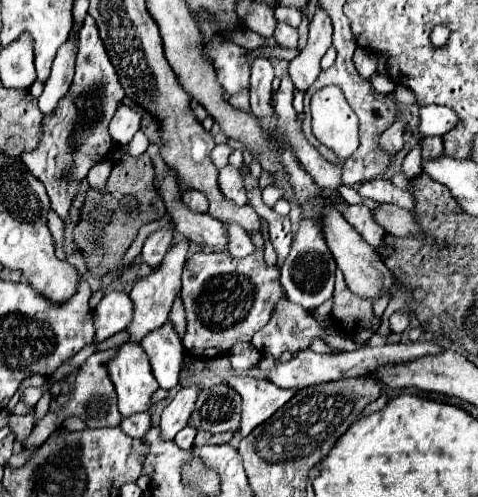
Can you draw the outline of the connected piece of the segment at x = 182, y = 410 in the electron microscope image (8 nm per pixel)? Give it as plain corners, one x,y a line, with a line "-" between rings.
190,384
186,388
178,390
176,398
166,406
166,410
162,414
162,422
160,422
162,438
172,440
188,424
188,418
194,410
194,402
196,402
200,390
202,390
200,384

